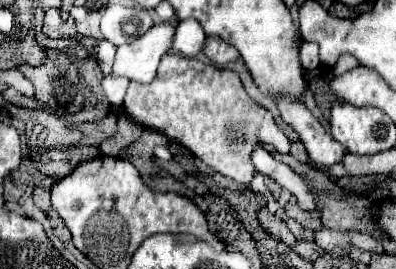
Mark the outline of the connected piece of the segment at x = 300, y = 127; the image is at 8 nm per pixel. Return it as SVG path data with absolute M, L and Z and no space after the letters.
M275 98L275 102L281 110L281 118L299 134L309 158L317 166L329 168L343 162L343 156L347 154L345 146L341 146L331 138L329 132L325 132L321 122L307 110L303 102L289 102L287 98Z

